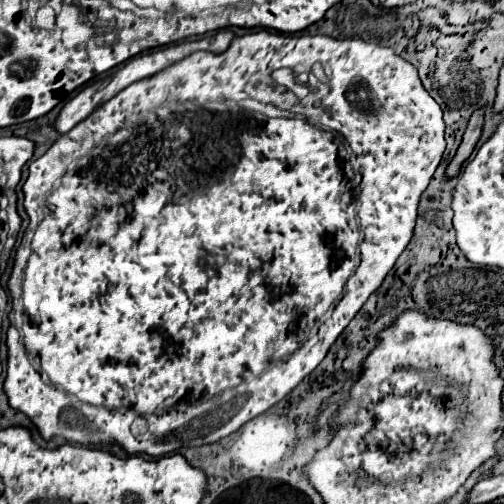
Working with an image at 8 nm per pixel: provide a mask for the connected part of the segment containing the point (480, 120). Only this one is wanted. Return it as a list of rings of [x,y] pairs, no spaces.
[[[480,107],[478,111],[472,113],[470,123],[468,123],[466,133],[464,133],[464,139],[462,139],[458,151],[456,151],[456,157],[452,159],[452,163],[450,163],[448,169],[446,169],[446,175],[448,175],[448,177],[458,175],[460,165],[462,165],[462,163],[470,157],[470,153],[474,151],[474,147],[476,147],[476,143],[478,143],[478,139],[480,139],[480,133],[482,133],[482,125],[484,125],[484,107]]]

